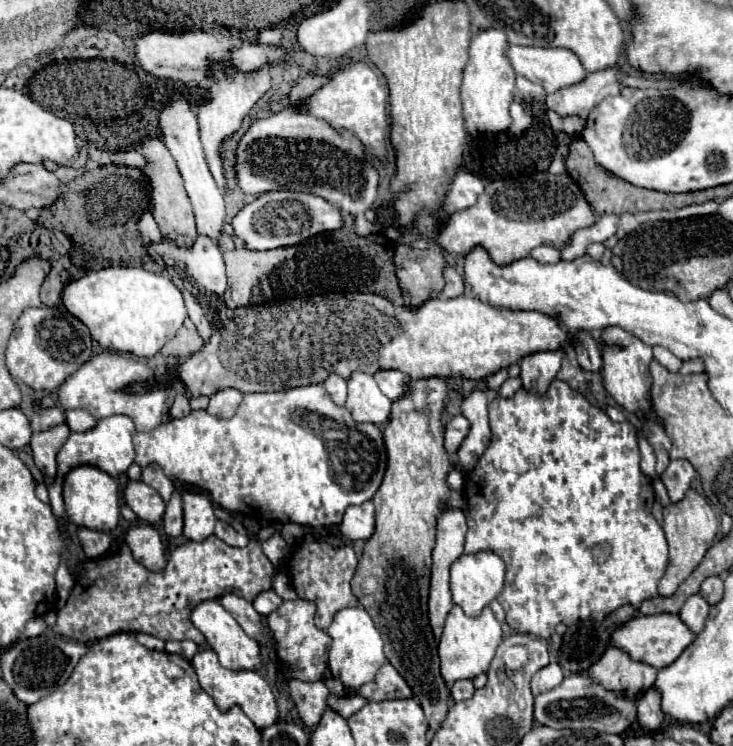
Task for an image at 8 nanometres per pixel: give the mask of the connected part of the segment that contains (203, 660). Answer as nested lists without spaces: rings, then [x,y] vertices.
[[[211,649],[199,651],[193,657],[191,665],[195,667],[195,673],[199,677],[201,687],[215,699],[215,705],[219,707],[219,711],[227,711],[227,709],[233,709],[235,705],[239,705],[243,709],[243,713],[255,723],[257,729],[265,729],[267,725],[273,725],[277,721],[279,709],[277,709],[273,691],[259,673],[253,673],[253,671],[239,671],[239,673],[229,671],[229,669],[219,665],[217,655]]]

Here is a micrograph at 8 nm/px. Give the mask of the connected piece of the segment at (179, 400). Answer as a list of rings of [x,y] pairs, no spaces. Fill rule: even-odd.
[[[177,393],[175,401],[173,401],[171,409],[169,409],[169,415],[175,417],[175,419],[179,419],[179,417],[187,417],[187,413],[191,413],[191,409],[189,409],[189,399],[187,399],[183,393]]]

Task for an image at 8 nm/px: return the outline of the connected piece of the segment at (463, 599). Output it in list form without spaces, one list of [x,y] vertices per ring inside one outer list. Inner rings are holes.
[[[475,553],[475,555],[461,555],[453,565],[451,565],[451,593],[453,593],[453,603],[463,609],[469,617],[477,617],[483,607],[487,607],[501,591],[505,585],[505,563],[501,561],[499,555],[495,553]]]

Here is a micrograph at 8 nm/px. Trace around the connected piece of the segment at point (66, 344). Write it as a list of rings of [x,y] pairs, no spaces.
[[[39,307],[25,309],[19,317],[15,331],[11,333],[7,347],[7,369],[9,373],[37,391],[57,391],[59,385],[75,373],[83,363],[91,359],[91,335],[89,329],[65,309]]]

